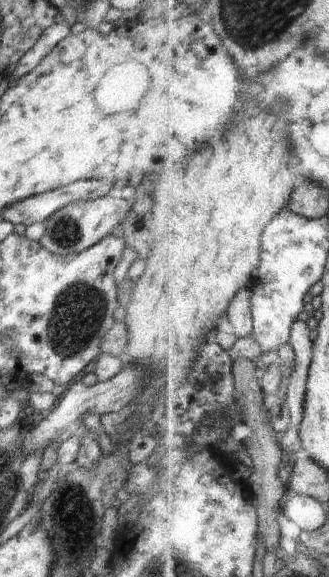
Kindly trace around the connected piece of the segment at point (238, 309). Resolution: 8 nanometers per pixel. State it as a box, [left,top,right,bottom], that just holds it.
[227,287,255,339]

